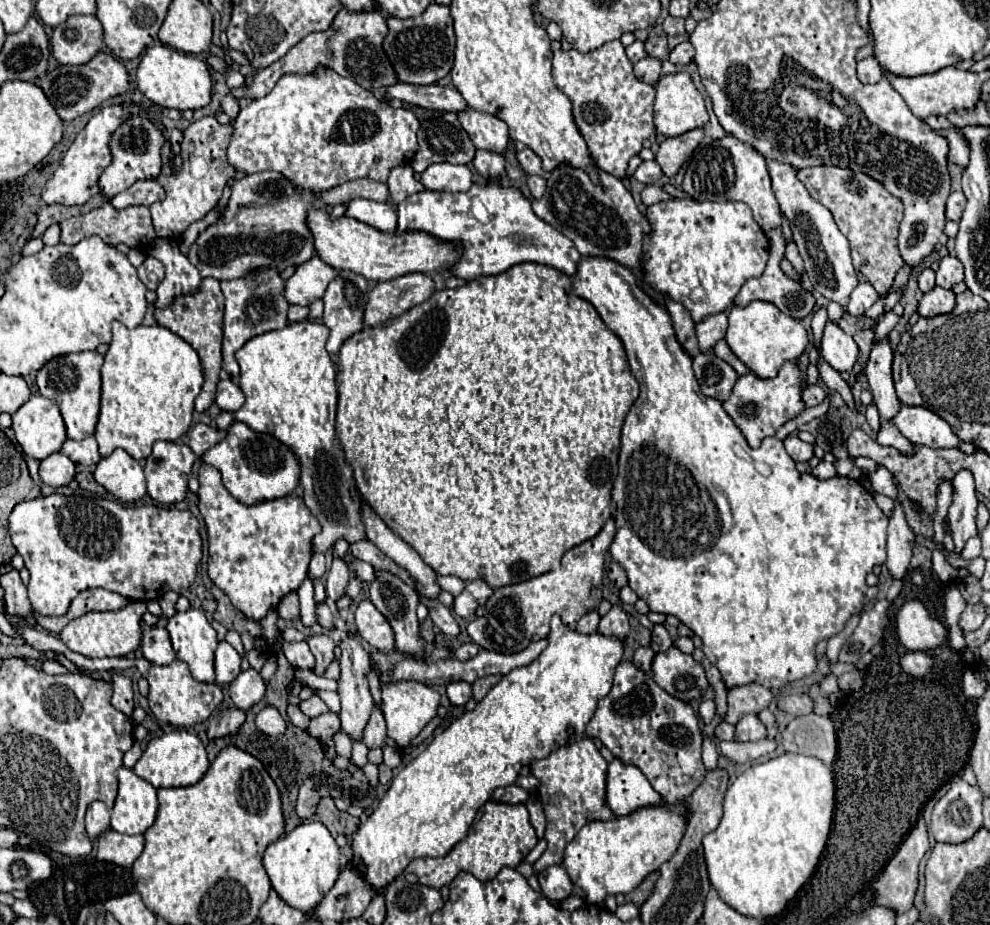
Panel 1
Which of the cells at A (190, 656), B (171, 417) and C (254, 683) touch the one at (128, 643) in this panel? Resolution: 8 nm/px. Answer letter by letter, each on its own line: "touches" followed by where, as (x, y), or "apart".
A: apart
B: apart
C: apart

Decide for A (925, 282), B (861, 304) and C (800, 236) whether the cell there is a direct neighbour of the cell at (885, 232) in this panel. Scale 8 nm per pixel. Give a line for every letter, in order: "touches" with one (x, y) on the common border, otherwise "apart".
A: apart
B: touches (872, 285)
C: touches (834, 220)

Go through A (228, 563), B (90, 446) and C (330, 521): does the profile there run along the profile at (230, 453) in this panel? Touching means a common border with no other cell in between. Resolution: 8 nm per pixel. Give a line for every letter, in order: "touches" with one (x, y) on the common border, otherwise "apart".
A: touches (237, 498)
B: apart
C: touches (276, 438)

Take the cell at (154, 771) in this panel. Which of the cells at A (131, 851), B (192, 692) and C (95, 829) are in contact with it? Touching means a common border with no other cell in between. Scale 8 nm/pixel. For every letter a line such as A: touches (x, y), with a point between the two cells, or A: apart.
A: apart
B: touches (180, 727)
C: apart

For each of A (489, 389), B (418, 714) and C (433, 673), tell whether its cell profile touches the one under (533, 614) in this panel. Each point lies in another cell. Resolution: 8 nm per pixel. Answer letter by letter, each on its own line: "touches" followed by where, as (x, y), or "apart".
A: touches (561, 559)
B: apart
C: touches (513, 652)

